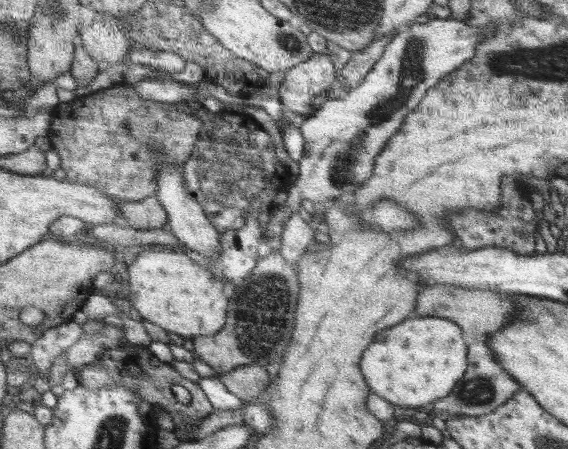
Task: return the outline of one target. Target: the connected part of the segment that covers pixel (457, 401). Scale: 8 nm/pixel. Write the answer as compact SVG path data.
M488 339L484 343L471 345L469 361L469 367L463 375L463 384L459 384L459 388L455 388L451 396L447 395L445 399L433 402L433 414L437 418L446 421L464 416L478 417L493 412L500 404L507 402L509 397L523 389L513 376L498 364L495 353L489 349Z

